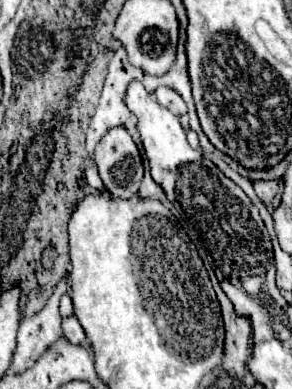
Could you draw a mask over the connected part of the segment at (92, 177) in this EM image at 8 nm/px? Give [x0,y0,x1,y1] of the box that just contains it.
[85,162,105,192]

